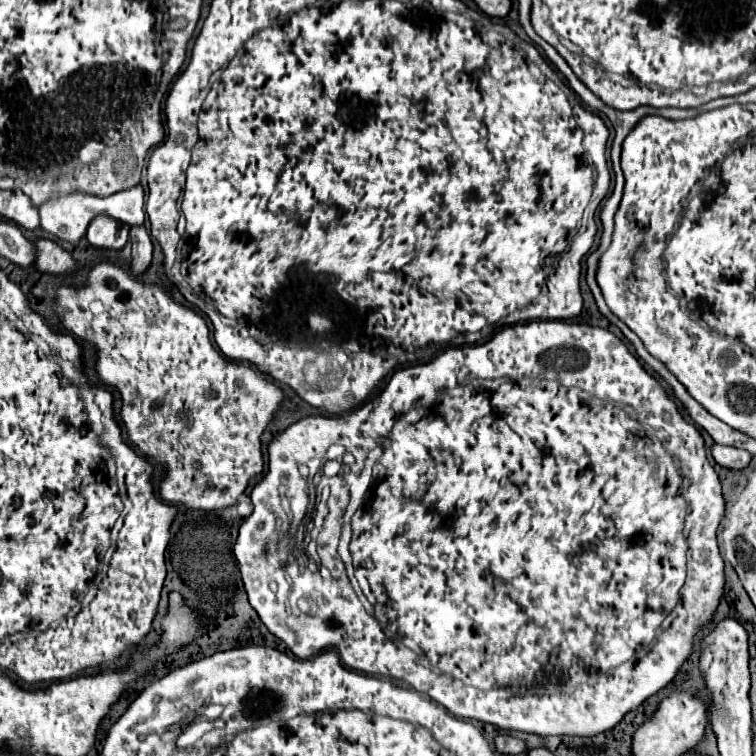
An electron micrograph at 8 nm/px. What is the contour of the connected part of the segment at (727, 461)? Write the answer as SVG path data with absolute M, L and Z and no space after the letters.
M714 443L710 447L712 457L716 459L718 465L728 467L728 469L744 469L750 463L750 453L744 449L736 449L736 447L724 447Z

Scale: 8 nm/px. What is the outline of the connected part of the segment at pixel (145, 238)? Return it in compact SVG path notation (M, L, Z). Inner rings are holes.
M144 225L132 227L130 241L132 241L132 273L142 275L152 261L152 241L146 227Z

